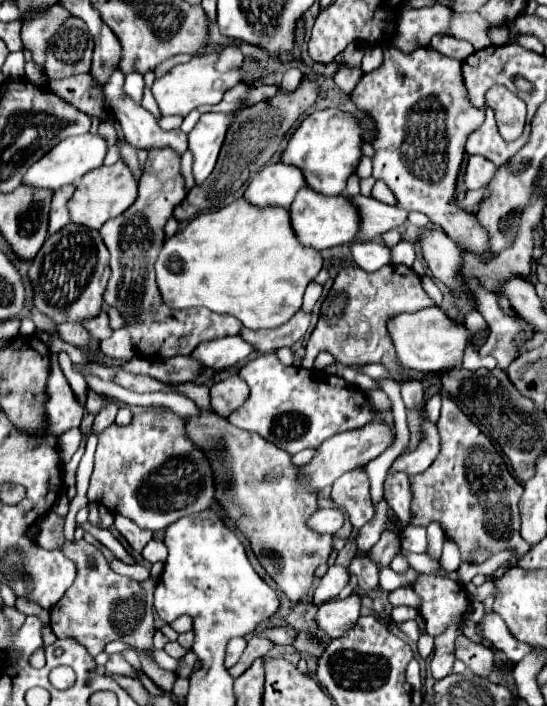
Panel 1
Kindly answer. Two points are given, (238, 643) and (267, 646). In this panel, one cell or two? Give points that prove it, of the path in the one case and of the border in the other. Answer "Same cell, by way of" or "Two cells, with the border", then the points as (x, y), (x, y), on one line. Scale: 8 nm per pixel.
Two cells, with the border (228, 669), (238, 664), (238, 661), (240, 660), (240, 657), (242, 656), (244, 649), (247, 647), (246, 638)

